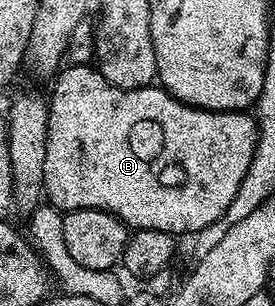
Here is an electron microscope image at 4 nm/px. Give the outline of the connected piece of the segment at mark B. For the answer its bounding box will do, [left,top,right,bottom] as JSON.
[43,63,259,234]

